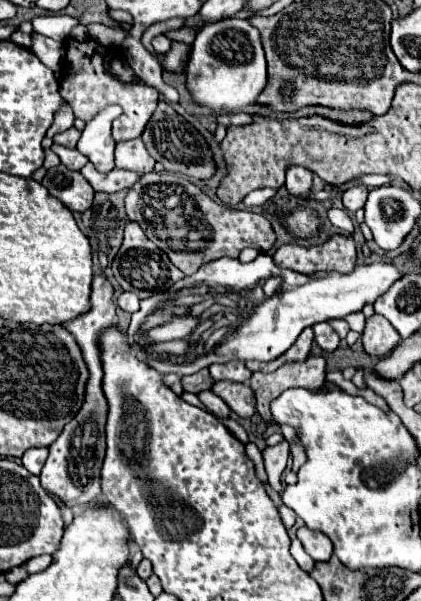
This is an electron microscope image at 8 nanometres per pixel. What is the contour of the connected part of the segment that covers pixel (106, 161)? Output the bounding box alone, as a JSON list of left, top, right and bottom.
[77,109,115,173]

